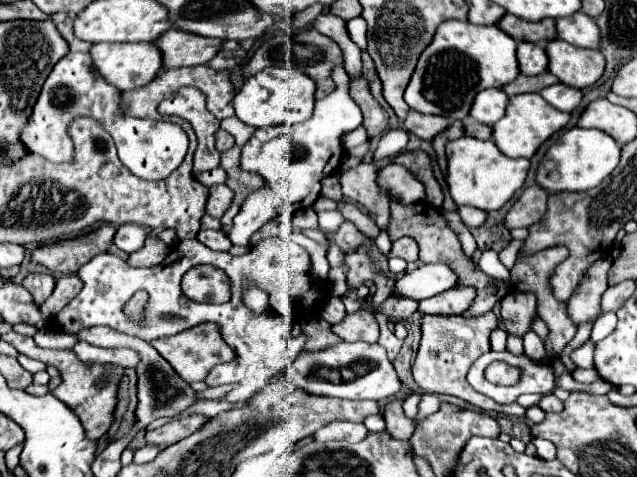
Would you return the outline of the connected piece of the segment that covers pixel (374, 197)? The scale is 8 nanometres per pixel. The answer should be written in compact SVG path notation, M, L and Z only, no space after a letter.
M359 163L341 173L341 187L345 197L361 203L367 211L373 211L377 215L377 227L385 229L389 223L389 201L375 179L377 167L373 163Z

